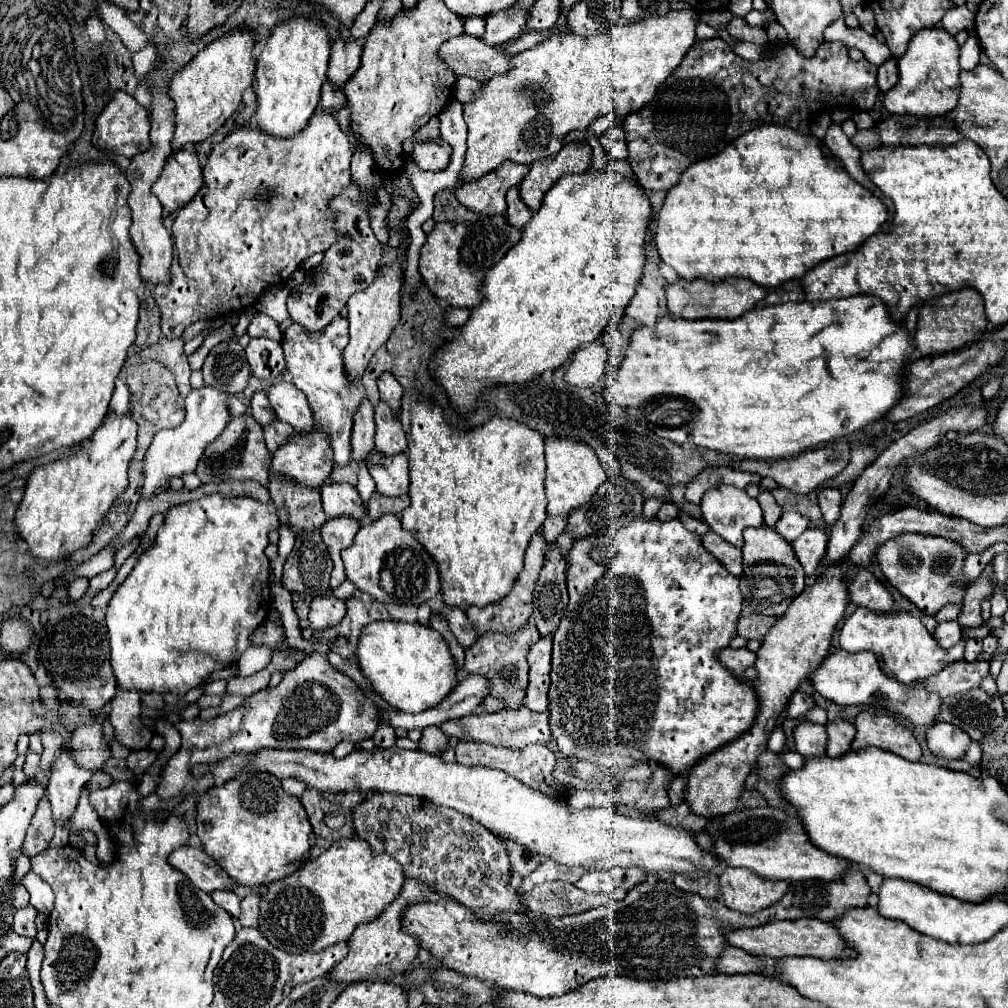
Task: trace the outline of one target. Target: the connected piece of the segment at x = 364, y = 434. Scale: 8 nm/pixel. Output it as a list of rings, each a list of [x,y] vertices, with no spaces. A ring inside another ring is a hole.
[[[365,397],[355,415],[353,415],[353,435],[351,435],[351,447],[353,447],[353,459],[361,461],[367,457],[367,453],[373,449],[373,437],[375,437],[375,419],[373,419],[373,405]]]

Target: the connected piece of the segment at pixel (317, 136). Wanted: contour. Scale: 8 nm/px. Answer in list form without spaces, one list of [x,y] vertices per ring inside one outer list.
[[[331,111],[313,113],[307,127],[289,139],[273,137],[259,127],[239,127],[217,143],[203,167],[205,183],[199,195],[173,215],[171,281],[151,289],[161,311],[163,335],[179,339],[199,319],[249,309],[259,293],[287,283],[309,255],[325,253],[335,243],[335,231],[327,225],[327,203],[351,181],[351,155],[353,147]]]

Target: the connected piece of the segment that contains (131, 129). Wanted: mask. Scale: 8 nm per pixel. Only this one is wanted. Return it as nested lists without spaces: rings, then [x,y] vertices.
[[[125,91],[115,93],[115,97],[105,105],[105,109],[95,121],[93,143],[101,149],[111,149],[117,155],[123,155],[127,159],[131,159],[137,153],[147,151],[151,147],[151,141],[149,141],[149,119],[145,115],[145,107],[139,105],[135,97],[127,95]]]

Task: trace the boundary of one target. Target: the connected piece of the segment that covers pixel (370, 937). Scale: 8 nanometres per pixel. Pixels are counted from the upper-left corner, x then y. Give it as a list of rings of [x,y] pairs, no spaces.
[[[409,877],[405,881],[401,893],[397,895],[397,899],[393,903],[389,903],[387,909],[379,917],[359,925],[353,931],[353,935],[349,939],[351,951],[333,969],[331,977],[337,983],[353,983],[353,981],[367,981],[367,979],[373,979],[373,977],[391,979],[391,977],[403,973],[417,959],[417,951],[419,951],[419,939],[415,935],[409,935],[409,933],[403,931],[403,913],[409,905],[429,901],[431,893],[435,893],[435,889],[431,885],[419,881],[417,877]]]

